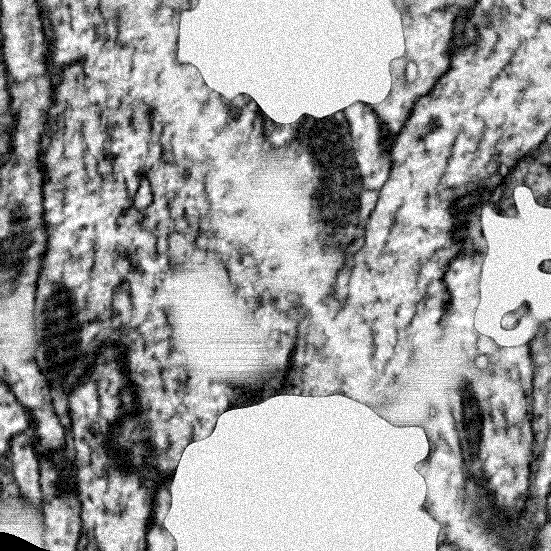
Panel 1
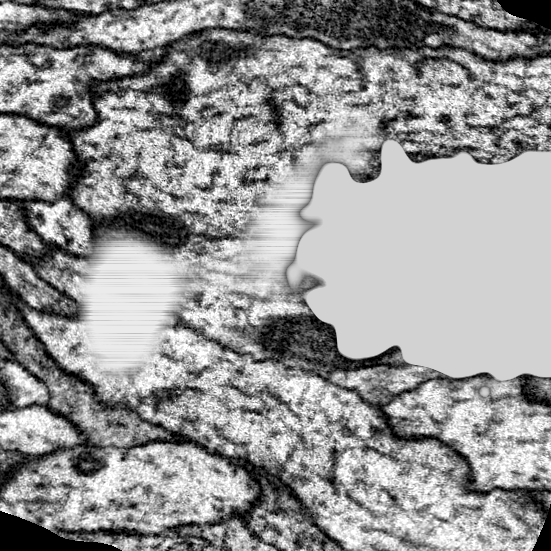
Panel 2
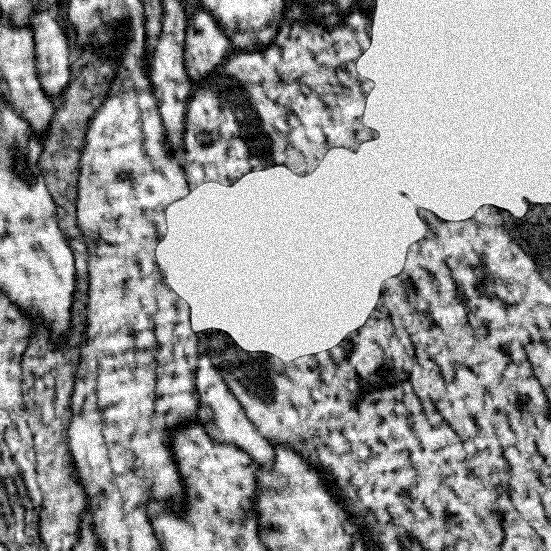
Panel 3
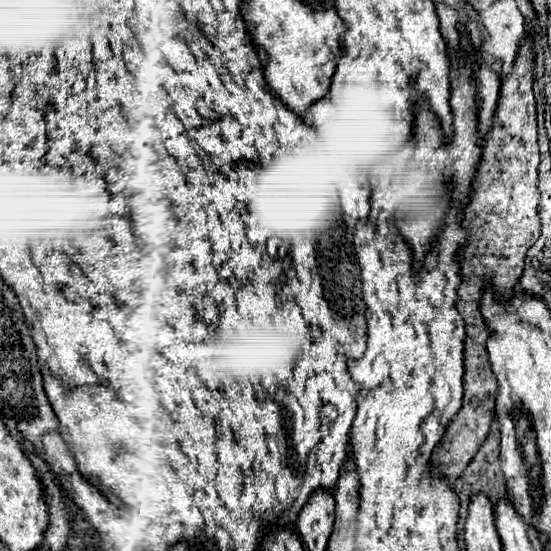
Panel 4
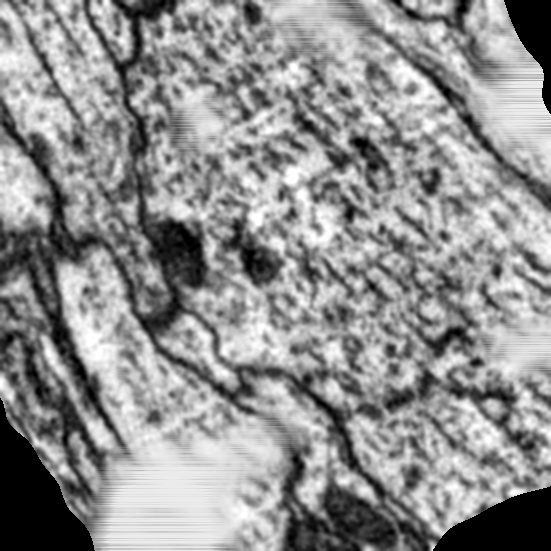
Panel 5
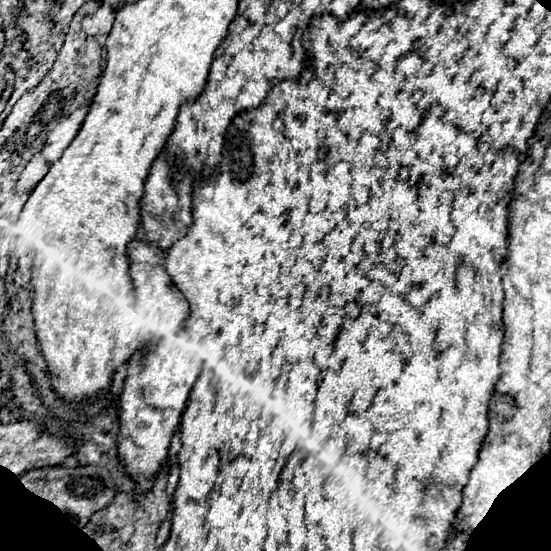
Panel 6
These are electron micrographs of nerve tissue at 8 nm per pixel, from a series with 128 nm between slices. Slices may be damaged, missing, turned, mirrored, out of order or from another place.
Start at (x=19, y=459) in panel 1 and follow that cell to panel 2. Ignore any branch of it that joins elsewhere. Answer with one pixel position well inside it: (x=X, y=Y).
(x=94, y=1)

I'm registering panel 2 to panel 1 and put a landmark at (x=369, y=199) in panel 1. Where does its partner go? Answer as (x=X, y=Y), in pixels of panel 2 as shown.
(x=337, y=375)

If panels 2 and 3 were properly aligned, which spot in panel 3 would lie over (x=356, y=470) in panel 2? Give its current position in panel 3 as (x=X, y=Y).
(x=140, y=451)

